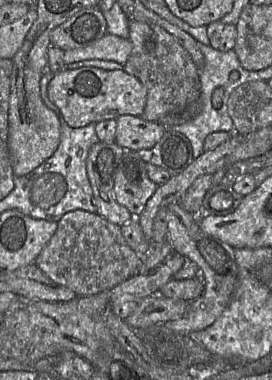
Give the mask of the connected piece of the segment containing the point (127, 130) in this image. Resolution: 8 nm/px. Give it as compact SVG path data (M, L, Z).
M122 115L116 118L115 142L125 151L138 152L153 148L164 136L165 126L141 116Z

